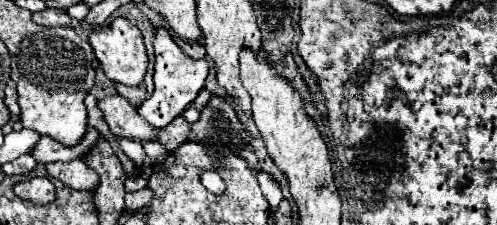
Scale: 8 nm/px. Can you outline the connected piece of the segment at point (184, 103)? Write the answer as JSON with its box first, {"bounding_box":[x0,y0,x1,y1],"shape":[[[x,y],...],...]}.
{"bounding_box":[138,27,208,129],"shape":[[[164,27],[154,29],[154,53],[156,53],[154,93],[150,99],[146,99],[138,107],[138,113],[150,125],[154,125],[156,129],[162,129],[170,121],[174,121],[198,97],[198,93],[204,87],[204,81],[208,77],[208,61],[206,59],[192,59],[190,55],[186,55]]]}

